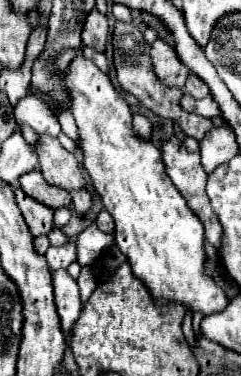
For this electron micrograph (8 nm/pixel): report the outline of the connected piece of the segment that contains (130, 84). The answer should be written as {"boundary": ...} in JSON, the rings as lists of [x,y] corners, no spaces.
{"boundary":[[[118,21],[116,27],[114,27],[112,45],[114,45],[114,67],[116,67],[116,77],[118,77],[120,87],[124,91],[128,91],[130,95],[134,95],[154,115],[164,117],[164,119],[172,119],[174,123],[180,125],[180,129],[186,135],[194,137],[196,141],[202,141],[206,137],[206,133],[214,127],[214,123],[206,117],[184,111],[182,105],[180,105],[180,99],[182,99],[184,91],[180,87],[170,87],[170,85],[166,85],[158,79],[158,75],[154,73],[154,67],[152,67],[152,59],[150,59],[150,47],[152,45],[146,43],[144,33],[132,23],[120,23]]]}

